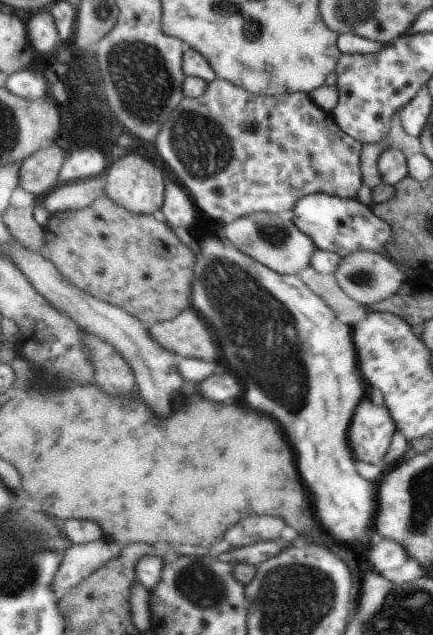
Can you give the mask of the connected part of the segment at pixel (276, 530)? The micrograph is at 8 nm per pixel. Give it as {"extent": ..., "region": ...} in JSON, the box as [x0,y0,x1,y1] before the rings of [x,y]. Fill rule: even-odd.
{"extent":[225,516,287,549],"region":[[[251,516],[230,527],[225,540],[235,549],[248,547],[261,541],[281,540],[287,521],[275,516]]]}

